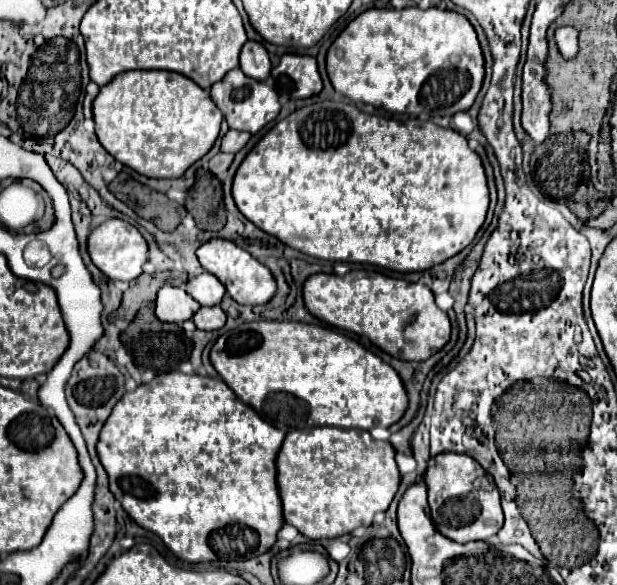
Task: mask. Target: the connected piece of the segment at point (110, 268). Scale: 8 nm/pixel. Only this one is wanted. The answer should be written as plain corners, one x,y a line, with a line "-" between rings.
110,219
96,227
88,237
88,253
94,265
110,279
136,281
142,275
142,267
148,261
148,243
140,231
122,219

